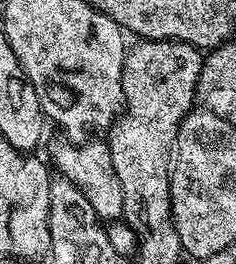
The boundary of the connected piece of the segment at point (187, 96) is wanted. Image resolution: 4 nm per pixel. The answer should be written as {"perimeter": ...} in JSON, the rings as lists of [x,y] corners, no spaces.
{"perimeter":[[[139,40],[136,46],[126,51],[123,60],[123,101],[126,116],[120,117],[109,131],[106,139],[106,153],[109,155],[111,167],[117,172],[117,180],[121,180],[121,196],[123,197],[122,221],[141,220],[141,210],[153,214],[163,214],[165,208],[171,208],[169,182],[165,178],[145,180],[145,172],[166,173],[171,167],[171,149],[177,140],[179,125],[186,114],[190,114],[197,102],[195,89],[199,73],[203,67],[204,55],[194,46],[184,42],[156,42]]]}

